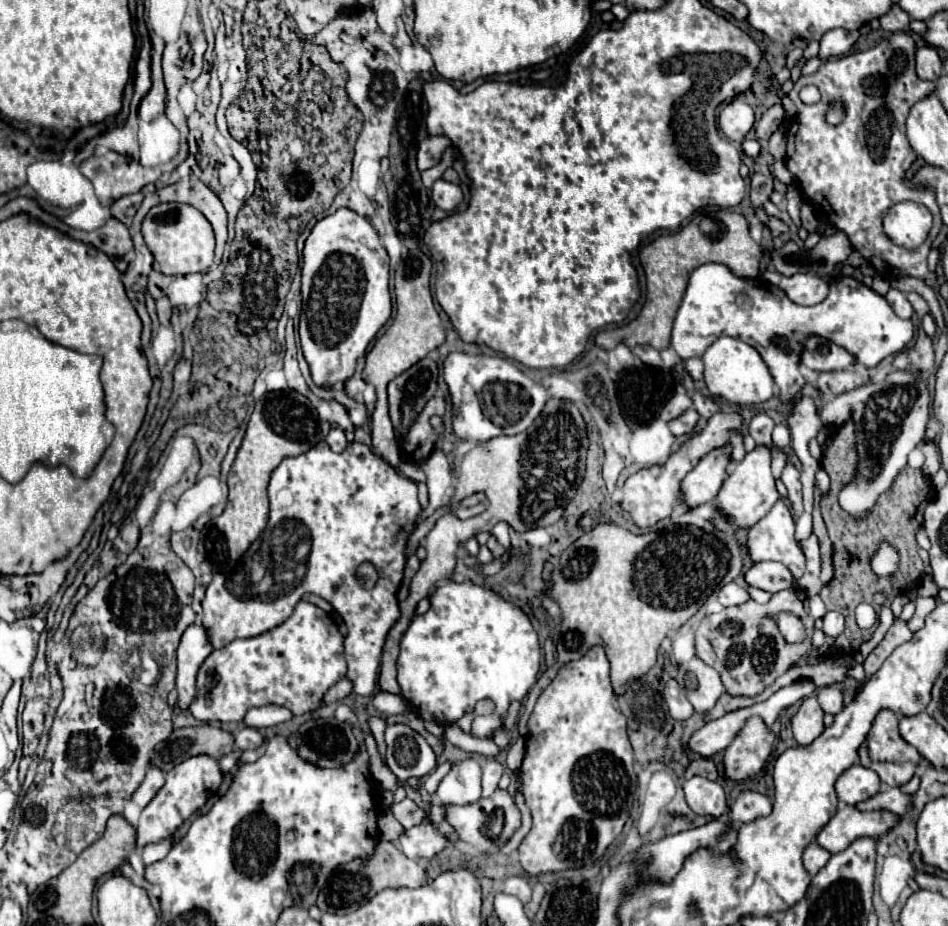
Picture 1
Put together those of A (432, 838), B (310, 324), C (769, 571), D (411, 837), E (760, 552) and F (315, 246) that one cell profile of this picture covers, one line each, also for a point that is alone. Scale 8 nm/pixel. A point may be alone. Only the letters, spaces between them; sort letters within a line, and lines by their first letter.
A D
B F
C
E

